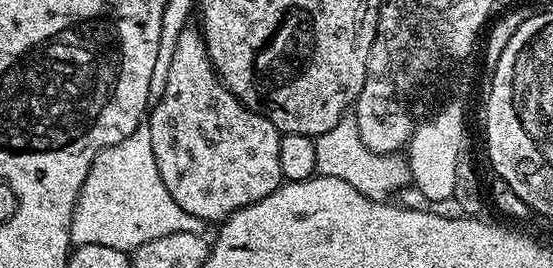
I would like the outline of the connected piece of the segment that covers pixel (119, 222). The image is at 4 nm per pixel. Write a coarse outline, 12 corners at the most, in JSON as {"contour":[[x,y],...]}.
{"contour":[[149,130],[101,150],[75,246],[134,250],[205,221],[165,190]]}

